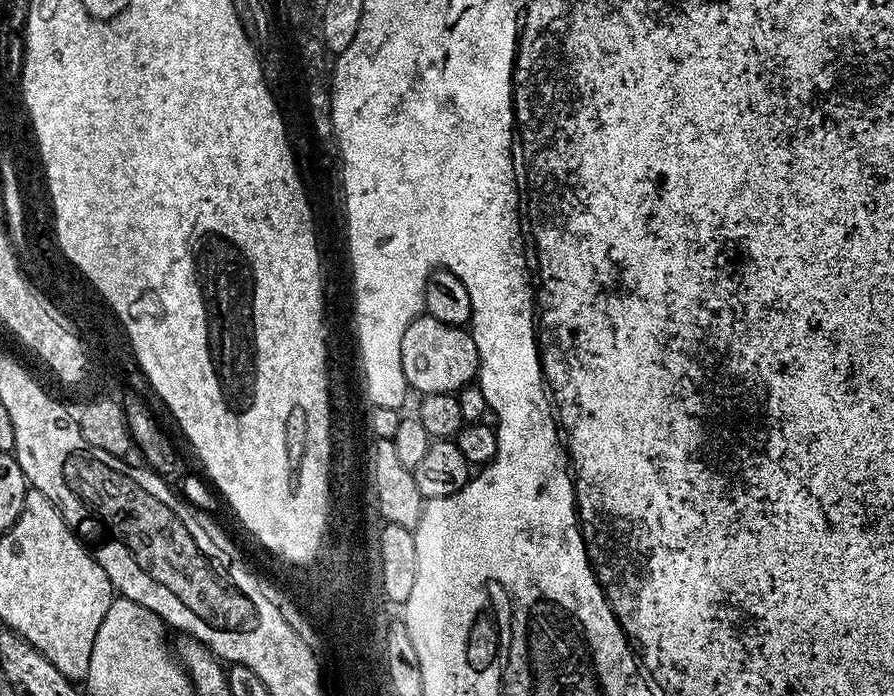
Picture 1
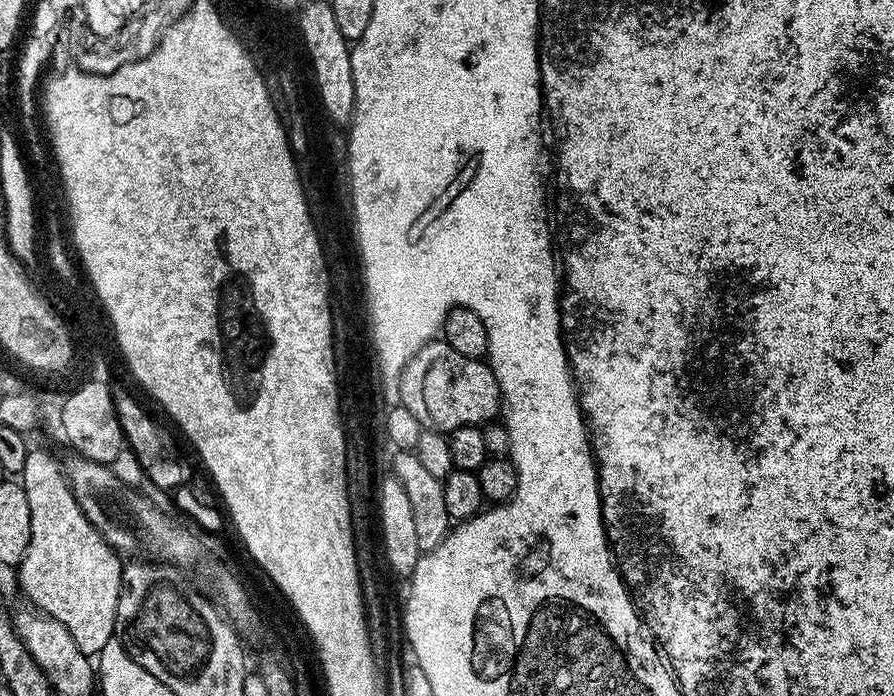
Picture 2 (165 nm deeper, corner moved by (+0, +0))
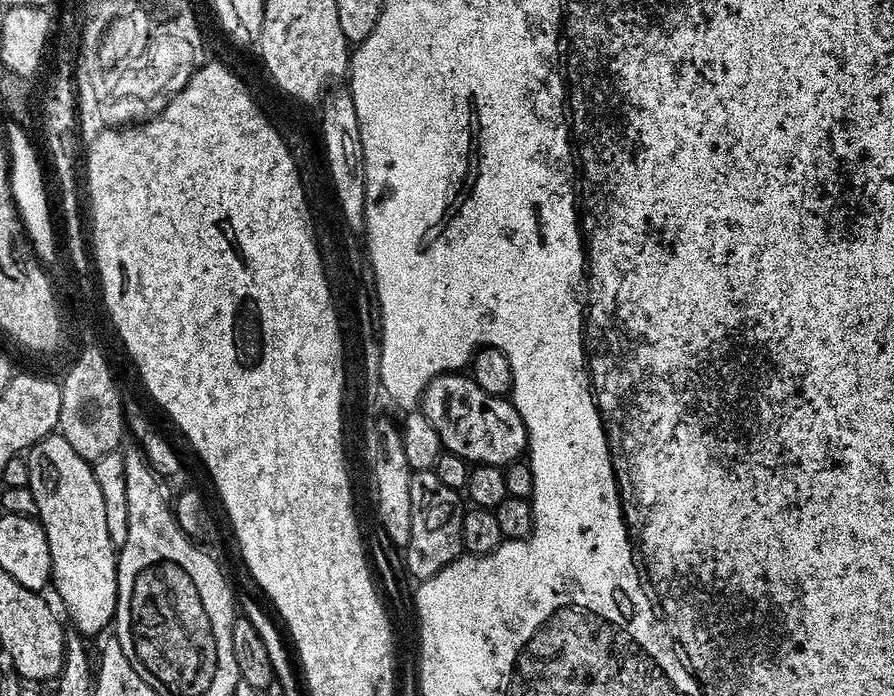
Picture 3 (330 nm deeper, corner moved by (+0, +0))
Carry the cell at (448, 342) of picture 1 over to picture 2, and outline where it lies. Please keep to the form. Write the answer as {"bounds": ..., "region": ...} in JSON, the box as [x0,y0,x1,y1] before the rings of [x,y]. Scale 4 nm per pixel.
{"bounds":[399,338,502,434],"region":[[[442,338],[430,341],[414,354],[400,375],[399,407],[420,420],[421,429],[450,434],[459,428],[491,424],[502,412],[500,383],[484,360],[465,358]]]}

